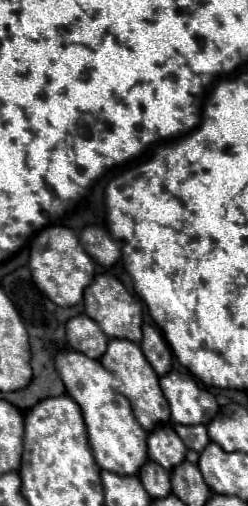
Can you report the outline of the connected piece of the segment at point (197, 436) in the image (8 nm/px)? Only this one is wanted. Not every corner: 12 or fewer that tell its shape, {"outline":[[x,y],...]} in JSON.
{"outline":[[174,426],[182,442],[202,452],[210,442],[206,426]]}

